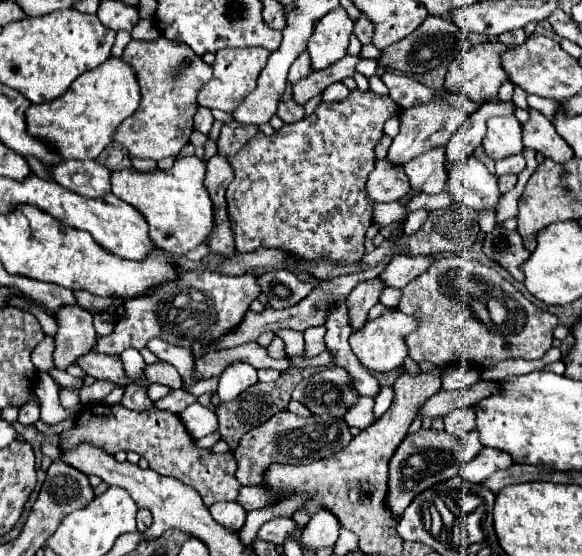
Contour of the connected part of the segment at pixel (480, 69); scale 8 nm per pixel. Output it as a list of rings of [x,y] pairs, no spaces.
[[[488,40],[484,44],[476,44],[464,52],[460,52],[446,72],[446,88],[462,90],[474,102],[486,102],[498,94],[498,88],[508,80],[508,72],[500,64],[500,56],[508,52],[512,46],[506,46],[498,40]]]

